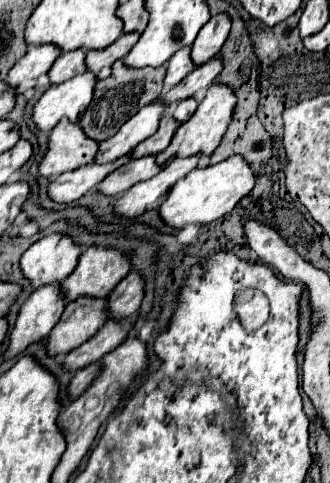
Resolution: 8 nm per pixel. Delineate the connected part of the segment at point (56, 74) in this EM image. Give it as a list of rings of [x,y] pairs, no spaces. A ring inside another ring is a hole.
[[[77,48],[73,52],[63,52],[53,68],[49,70],[49,78],[51,78],[51,84],[61,84],[73,76],[79,76],[87,70],[87,64],[85,64],[85,48]]]

